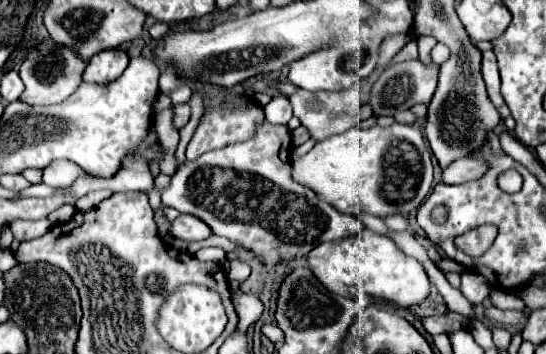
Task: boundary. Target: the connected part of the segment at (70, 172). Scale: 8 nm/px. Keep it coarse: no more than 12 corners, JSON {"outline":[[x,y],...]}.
{"outline":[[56,160],[44,168],[44,184],[66,188],[82,168]]}

